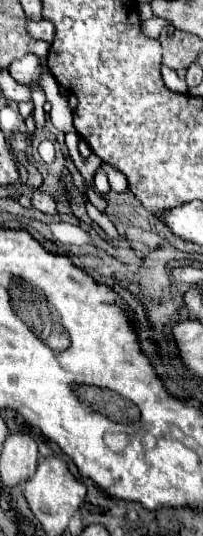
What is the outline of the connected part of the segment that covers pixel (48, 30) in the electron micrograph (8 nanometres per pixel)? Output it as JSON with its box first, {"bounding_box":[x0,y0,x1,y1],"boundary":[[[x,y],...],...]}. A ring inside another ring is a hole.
{"bounding_box":[27,19,55,41],"boundary":[[[27,19],[27,25],[29,25],[29,31],[35,39],[49,39],[53,41],[53,35],[55,35],[55,27],[49,23],[49,21],[41,21],[41,23],[35,23],[31,19]]]}

